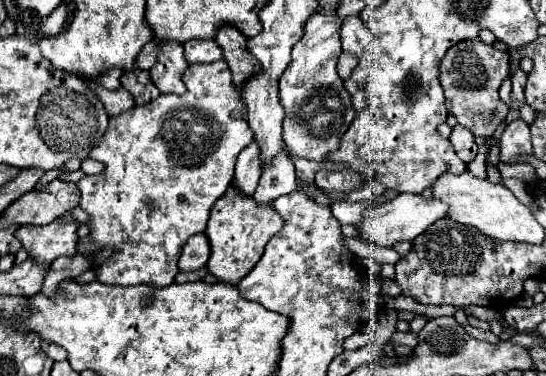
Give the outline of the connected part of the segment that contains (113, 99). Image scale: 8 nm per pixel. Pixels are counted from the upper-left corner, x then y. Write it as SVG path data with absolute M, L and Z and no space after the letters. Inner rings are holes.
M88 80L88 88L90 88L90 90L104 102L108 116L122 114L122 112L126 112L128 108L134 106L132 96L130 96L124 88L118 90L118 92L112 92L112 90L106 90L104 86L100 86L96 80Z

